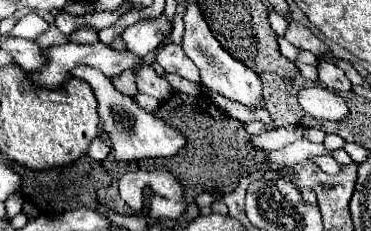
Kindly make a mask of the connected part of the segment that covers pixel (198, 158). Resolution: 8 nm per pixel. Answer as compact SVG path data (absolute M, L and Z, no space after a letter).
M175 93L169 101L161 103L155 115L167 125L173 125L181 133L185 133L185 137L189 139L187 147L183 147L177 155L173 155L171 159L157 159L155 163L157 169L169 171L177 177L177 181L181 181L189 205L195 205L195 197L203 191L217 191L221 195L225 195L225 191L233 191L243 179L243 173L253 173L267 159L267 153L257 151L249 145L251 135L241 127L241 123L229 119L223 111L219 111L205 93Z

